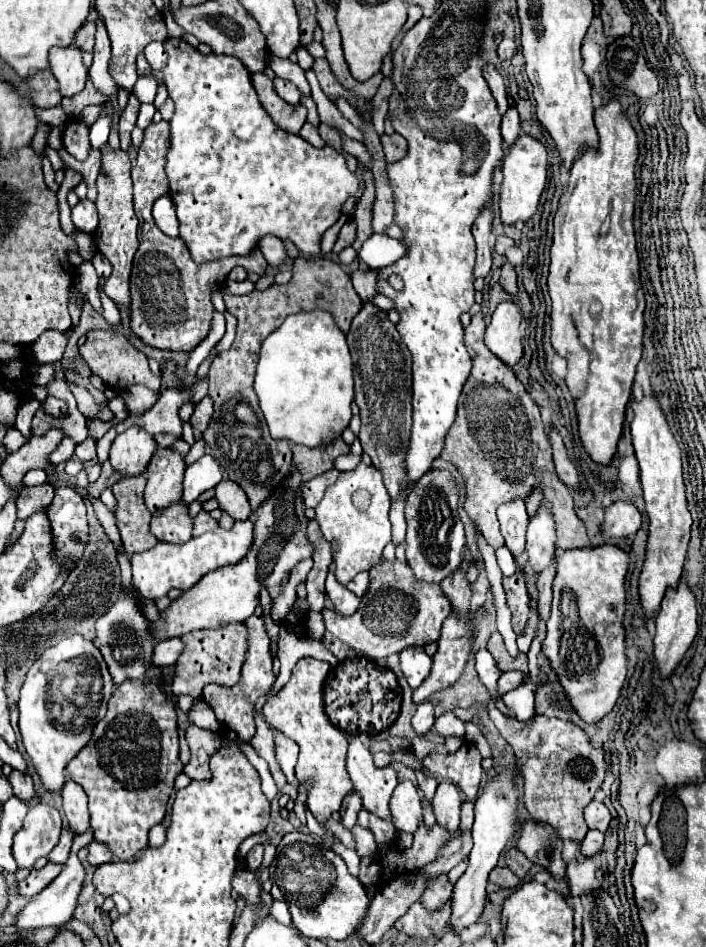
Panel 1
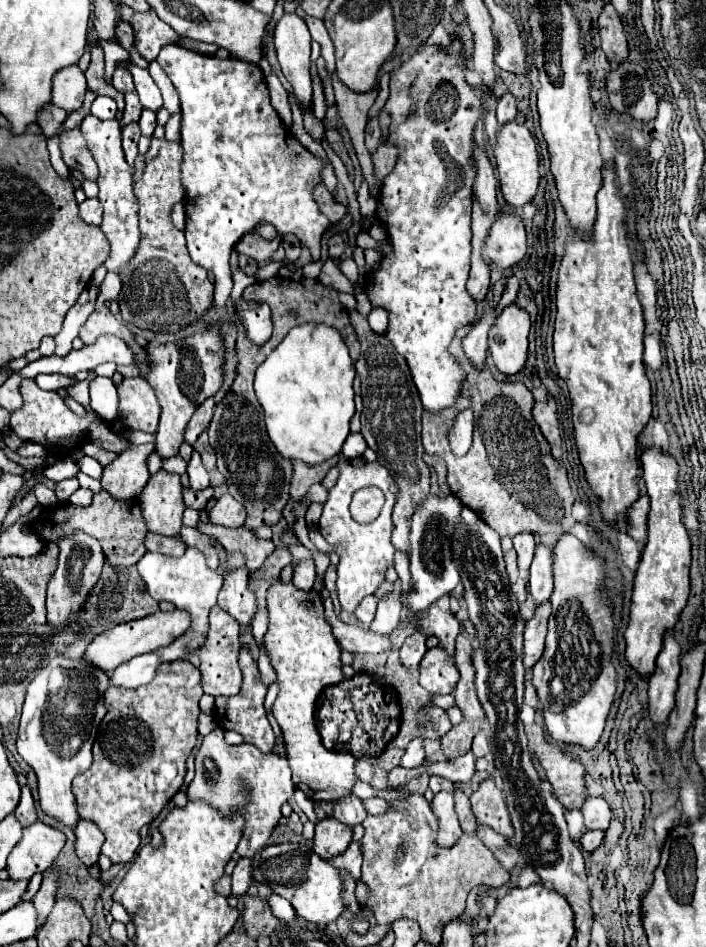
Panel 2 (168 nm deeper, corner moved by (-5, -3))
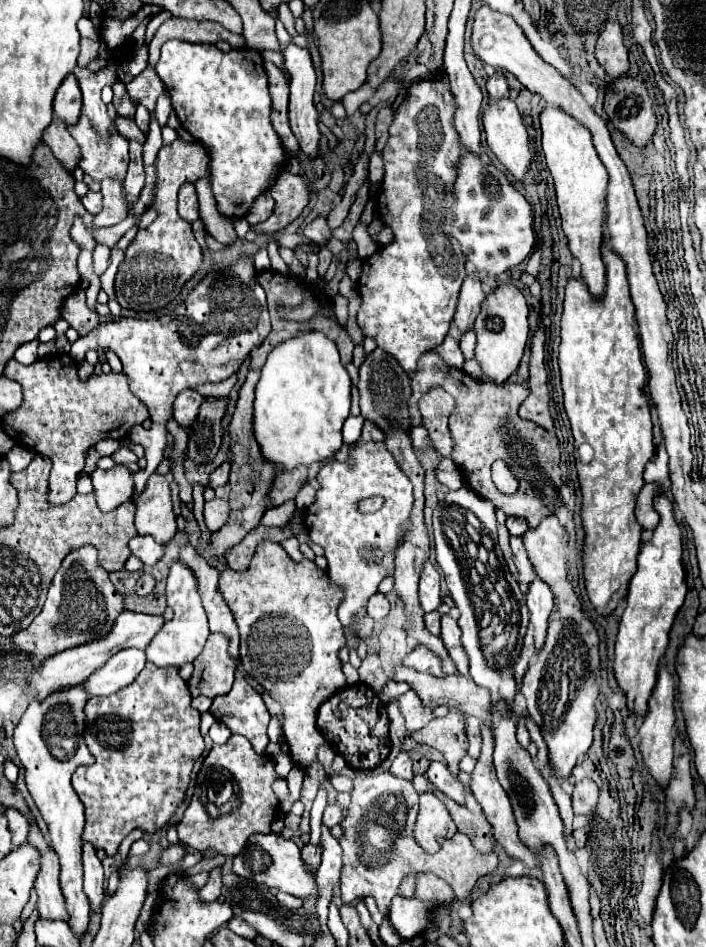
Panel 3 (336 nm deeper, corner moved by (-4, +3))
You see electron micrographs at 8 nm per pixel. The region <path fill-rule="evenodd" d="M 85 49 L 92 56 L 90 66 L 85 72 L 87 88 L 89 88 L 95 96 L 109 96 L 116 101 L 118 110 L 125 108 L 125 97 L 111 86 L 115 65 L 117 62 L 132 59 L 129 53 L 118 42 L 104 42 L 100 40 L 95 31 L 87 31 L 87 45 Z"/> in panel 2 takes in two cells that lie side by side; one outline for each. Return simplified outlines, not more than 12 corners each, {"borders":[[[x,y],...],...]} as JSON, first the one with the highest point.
{"borders":[[[87,31],[85,49],[92,56],[85,72],[87,88],[95,96],[109,96],[118,110],[125,97],[104,77],[104,50],[95,31]],[[104,42],[105,79],[111,84],[117,62],[132,59],[118,42]]]}

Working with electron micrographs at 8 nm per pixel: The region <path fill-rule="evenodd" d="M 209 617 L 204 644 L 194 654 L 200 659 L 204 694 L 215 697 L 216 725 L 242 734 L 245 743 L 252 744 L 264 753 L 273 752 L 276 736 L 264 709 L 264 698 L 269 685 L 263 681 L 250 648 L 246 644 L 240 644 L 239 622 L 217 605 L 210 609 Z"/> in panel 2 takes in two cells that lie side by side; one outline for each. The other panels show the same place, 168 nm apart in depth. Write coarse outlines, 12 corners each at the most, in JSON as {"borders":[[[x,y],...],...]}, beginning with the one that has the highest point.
{"borders":[[[217,605],[194,652],[204,694],[234,696],[243,682],[240,624]],[[246,644],[242,687],[215,697],[217,727],[273,752],[276,736],[264,709],[269,685]]]}

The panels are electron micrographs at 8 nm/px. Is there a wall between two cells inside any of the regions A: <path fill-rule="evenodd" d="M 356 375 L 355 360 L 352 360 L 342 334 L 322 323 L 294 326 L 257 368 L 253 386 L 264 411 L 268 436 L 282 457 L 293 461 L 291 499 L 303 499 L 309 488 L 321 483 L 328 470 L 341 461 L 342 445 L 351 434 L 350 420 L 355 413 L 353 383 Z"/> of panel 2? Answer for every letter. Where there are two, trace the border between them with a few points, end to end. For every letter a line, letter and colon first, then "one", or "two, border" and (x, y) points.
A: two, border (340, 453), (319, 463), (308, 463), (301, 459), (293, 461)

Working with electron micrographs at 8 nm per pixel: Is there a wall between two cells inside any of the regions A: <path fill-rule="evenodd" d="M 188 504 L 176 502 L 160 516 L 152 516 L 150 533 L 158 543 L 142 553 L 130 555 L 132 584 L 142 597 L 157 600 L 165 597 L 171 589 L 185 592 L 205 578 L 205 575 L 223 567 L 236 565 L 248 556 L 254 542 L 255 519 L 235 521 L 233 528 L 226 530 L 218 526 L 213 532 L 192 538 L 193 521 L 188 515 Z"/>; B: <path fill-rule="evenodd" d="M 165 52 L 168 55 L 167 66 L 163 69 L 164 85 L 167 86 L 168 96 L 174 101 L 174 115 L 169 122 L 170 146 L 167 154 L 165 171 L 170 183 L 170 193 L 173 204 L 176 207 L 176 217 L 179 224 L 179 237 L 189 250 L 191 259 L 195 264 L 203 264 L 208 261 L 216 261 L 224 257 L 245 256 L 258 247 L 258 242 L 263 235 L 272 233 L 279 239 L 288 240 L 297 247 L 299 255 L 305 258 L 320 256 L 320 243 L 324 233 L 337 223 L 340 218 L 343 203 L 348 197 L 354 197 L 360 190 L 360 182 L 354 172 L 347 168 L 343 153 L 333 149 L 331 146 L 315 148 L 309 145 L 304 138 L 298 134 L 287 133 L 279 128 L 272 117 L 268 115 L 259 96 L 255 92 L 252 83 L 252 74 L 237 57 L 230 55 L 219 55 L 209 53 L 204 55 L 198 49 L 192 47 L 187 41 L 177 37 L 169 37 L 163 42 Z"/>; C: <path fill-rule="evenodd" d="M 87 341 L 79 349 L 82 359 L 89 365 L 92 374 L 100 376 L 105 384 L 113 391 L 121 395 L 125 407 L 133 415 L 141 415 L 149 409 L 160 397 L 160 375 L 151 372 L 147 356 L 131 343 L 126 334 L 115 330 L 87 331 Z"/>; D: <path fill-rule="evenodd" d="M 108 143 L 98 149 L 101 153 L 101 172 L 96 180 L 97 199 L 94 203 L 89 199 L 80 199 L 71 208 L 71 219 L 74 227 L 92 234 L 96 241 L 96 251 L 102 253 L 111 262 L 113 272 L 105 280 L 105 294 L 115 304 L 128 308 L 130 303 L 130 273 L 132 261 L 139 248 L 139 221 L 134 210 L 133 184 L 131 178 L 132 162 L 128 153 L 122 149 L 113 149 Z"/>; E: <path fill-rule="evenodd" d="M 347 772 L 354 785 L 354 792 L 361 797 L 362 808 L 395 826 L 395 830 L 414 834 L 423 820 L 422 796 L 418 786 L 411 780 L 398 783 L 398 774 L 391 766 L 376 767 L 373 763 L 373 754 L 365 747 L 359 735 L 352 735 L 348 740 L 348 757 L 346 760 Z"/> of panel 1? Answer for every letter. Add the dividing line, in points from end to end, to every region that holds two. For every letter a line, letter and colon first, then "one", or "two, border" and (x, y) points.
A: two, border (191, 538), (184, 543), (158, 542)
B: one
C: two, border (158, 392), (142, 383), (136, 383), (129, 385), (120, 394)
D: two, border (94, 202), (98, 223), (92, 233)
E: two, border (398, 783), (394, 787), (388, 801), (391, 822)

